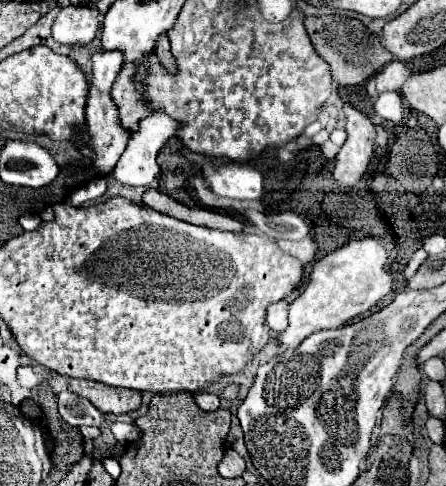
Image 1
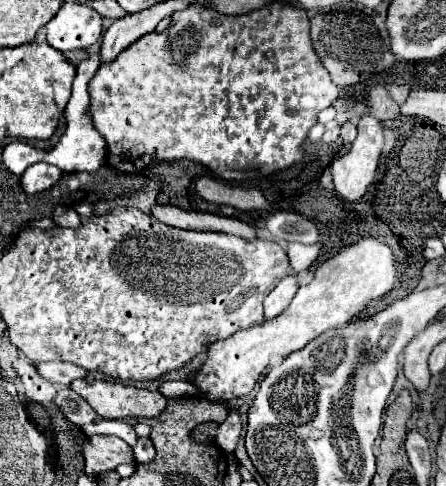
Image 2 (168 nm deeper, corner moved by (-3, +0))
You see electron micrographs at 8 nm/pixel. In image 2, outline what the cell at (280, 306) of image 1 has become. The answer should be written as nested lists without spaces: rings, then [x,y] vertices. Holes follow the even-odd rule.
[[[293,274],[279,280],[279,284],[269,292],[269,296],[263,302],[265,318],[271,320],[271,316],[277,316],[279,312],[283,312],[283,308],[287,308],[287,304],[293,300],[297,288],[299,288],[297,276],[293,276]]]

